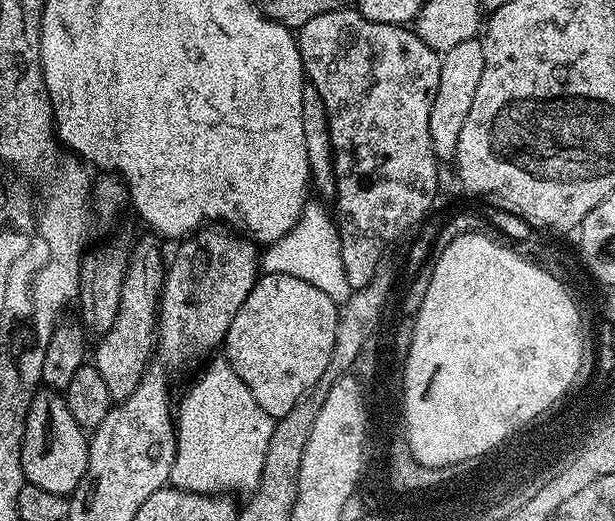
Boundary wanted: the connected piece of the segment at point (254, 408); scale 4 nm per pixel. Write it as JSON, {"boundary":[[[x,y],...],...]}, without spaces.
{"boundary":[[[211,358],[206,371],[189,389],[181,405],[177,406],[174,424],[176,441],[196,441],[196,465],[194,465],[194,449],[180,448],[180,461],[173,465],[171,482],[175,488],[189,489],[194,493],[235,493],[234,491],[253,492],[260,481],[262,464],[266,459],[275,422],[266,413],[257,400],[250,394],[250,389],[242,383],[235,371],[230,367],[227,358]]]}

